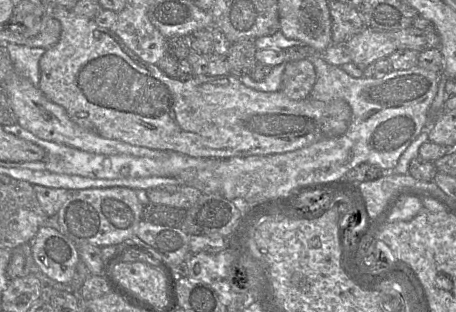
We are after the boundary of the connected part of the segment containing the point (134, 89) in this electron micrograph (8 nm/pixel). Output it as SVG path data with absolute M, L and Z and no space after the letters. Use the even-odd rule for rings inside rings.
M48 5L48 15L61 23L59 41L46 49L39 61L39 89L62 106L79 126L104 138L134 146L170 150L195 158L248 157L295 151L322 139L343 135L351 121L351 107L342 99L292 100L283 92L262 92L245 86L234 75L199 75L188 80L167 76L130 50L110 28L82 17L62 5Z

